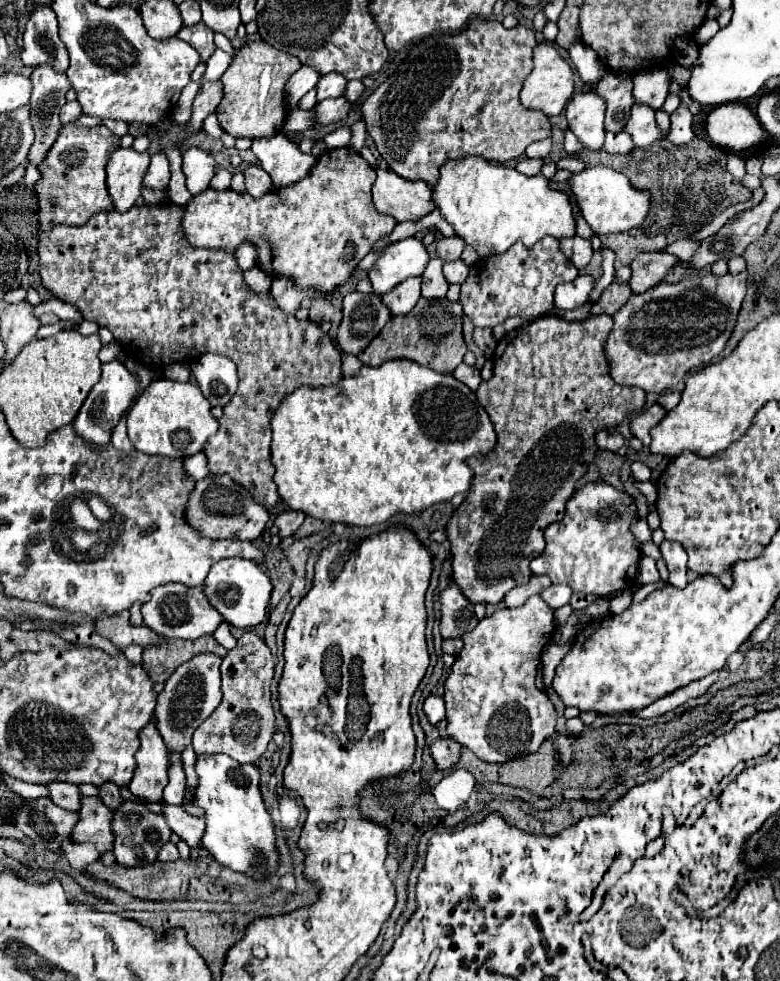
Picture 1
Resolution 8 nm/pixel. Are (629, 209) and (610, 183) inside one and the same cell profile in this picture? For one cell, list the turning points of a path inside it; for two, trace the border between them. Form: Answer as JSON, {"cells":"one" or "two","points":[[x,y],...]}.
{"cells":"one","points":[[619,196]]}

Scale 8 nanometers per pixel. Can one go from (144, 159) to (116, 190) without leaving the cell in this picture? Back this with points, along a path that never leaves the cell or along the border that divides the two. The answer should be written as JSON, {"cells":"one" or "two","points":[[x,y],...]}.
{"cells":"one","points":[[125,179],[117,186]]}

